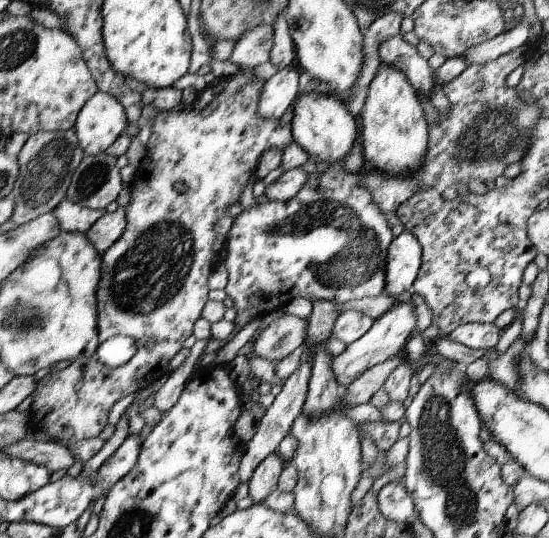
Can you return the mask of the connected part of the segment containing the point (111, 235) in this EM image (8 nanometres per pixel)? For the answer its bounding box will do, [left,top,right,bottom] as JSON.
[86,206,126,256]

